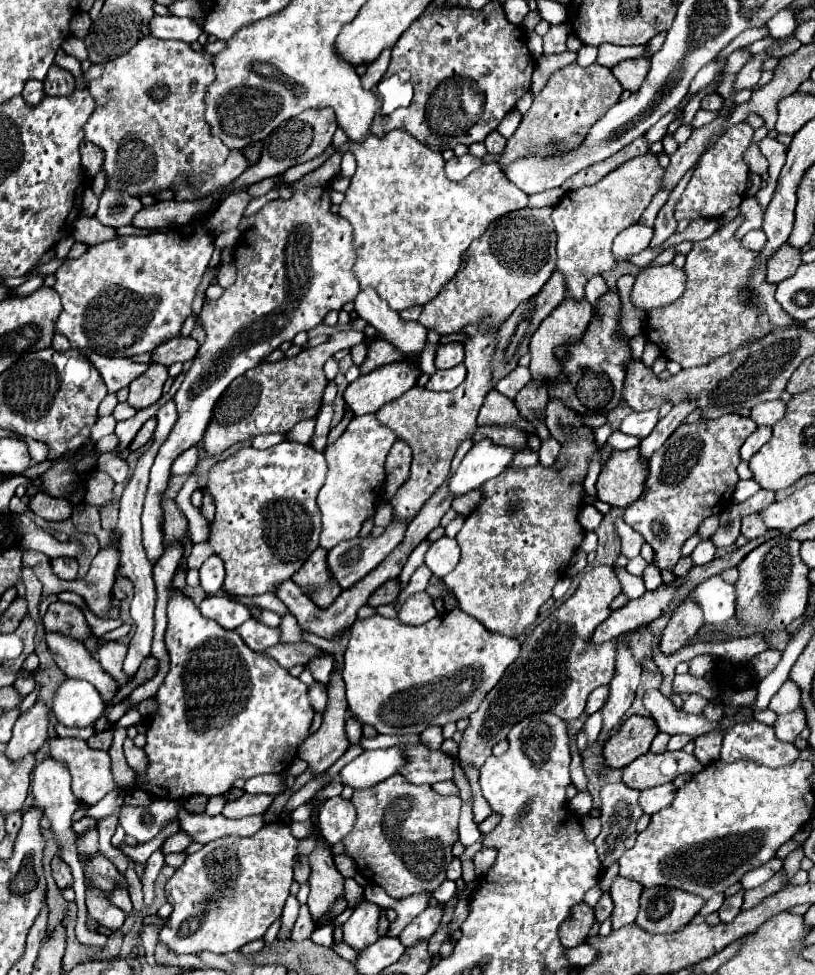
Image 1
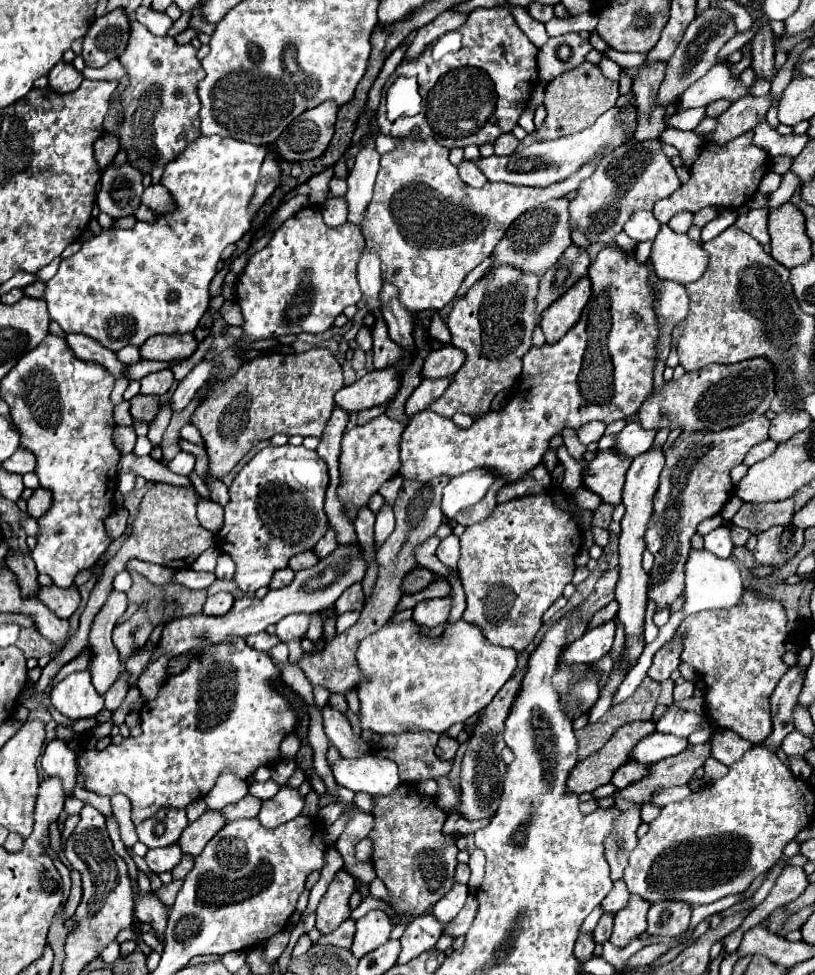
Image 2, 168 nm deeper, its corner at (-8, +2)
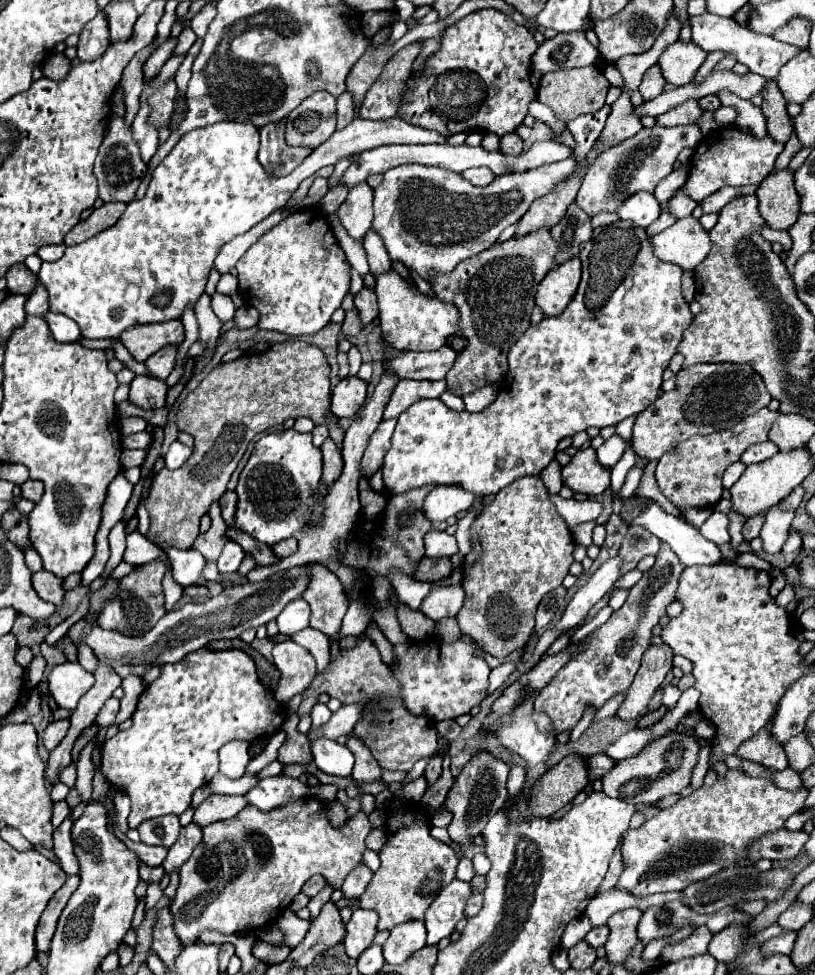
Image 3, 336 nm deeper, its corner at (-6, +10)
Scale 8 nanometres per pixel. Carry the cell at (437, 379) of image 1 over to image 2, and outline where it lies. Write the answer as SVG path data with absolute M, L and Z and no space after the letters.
M443 377L441 381L421 381L421 385L411 393L411 397L405 403L405 413L411 417L423 409L429 409L429 405L441 397L441 393L449 387L449 381L453 377Z

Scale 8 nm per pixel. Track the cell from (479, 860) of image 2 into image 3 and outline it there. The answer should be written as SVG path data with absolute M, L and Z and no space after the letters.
M477 853L473 857L473 867L475 867L475 873L477 875L485 875L491 869L491 863L489 863L489 859L487 859L485 853Z

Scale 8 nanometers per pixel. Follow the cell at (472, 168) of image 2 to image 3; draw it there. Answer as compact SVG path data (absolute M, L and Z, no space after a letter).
M487 167L467 169L467 171L463 171L463 173L461 173L461 177L463 177L463 179L467 179L467 181L471 181L471 183L473 183L473 185L477 185L477 187L489 185L489 183L495 179L495 175L493 175Z

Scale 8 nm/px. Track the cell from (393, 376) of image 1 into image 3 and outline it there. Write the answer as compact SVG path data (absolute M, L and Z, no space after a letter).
M345 377L337 383L331 395L331 411L335 417L353 417L367 399L369 383L359 377Z

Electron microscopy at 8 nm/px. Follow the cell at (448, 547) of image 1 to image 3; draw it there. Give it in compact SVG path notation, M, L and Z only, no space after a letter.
M429 531L425 535L425 555L427 557L451 557L457 551L459 549L457 549L457 541L453 535L445 531Z

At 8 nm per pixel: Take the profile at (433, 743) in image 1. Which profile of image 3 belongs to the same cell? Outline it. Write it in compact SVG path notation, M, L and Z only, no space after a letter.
M435 753L431 759L429 759L429 765L427 765L427 771L425 771L425 777L427 777L427 783L433 785L437 781L437 777L441 775L441 763L443 763L443 755L441 753Z

